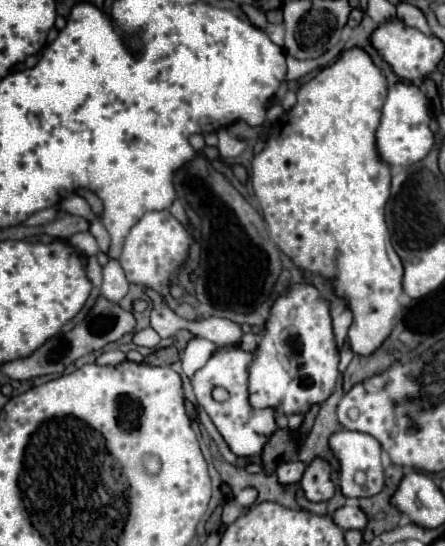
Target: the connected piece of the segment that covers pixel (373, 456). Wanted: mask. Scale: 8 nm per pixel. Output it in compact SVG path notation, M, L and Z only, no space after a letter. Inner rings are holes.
M342 430L338 434L332 434L330 448L334 450L334 454L340 462L340 492L342 492L342 496L368 498L368 496L378 494L384 488L384 468L382 468L382 460L380 460L380 444L370 434ZM356 472L364 472L364 476L366 476L364 484L354 482Z

